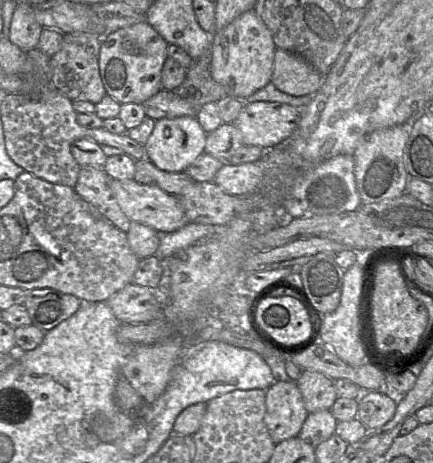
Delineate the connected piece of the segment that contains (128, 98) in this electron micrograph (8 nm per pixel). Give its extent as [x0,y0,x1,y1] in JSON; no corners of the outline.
[99,22,168,104]

